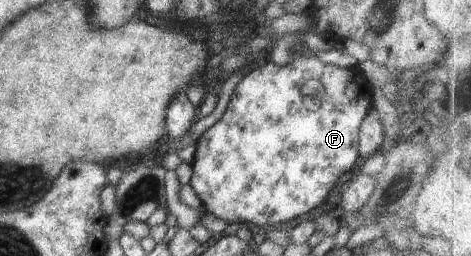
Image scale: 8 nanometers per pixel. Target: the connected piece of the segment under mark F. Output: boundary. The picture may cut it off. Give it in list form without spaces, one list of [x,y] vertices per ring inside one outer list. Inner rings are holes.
[[[313,51],[304,52],[298,58],[291,59],[291,61],[284,65],[279,66],[269,60],[264,66],[255,67],[252,72],[249,72],[240,80],[240,84],[236,86],[228,110],[226,114],[212,126],[208,128],[202,138],[197,140],[196,156],[193,161],[193,172],[190,179],[190,186],[196,192],[196,196],[200,198],[200,202],[204,204],[206,212],[214,214],[218,218],[228,222],[228,224],[256,224],[265,229],[272,229],[275,224],[282,224],[288,222],[302,214],[307,214],[314,210],[319,204],[326,200],[326,196],[330,194],[330,190],[334,188],[334,184],[338,182],[338,178],[342,174],[353,170],[357,164],[359,156],[359,130],[362,120],[368,110],[373,107],[373,86],[371,82],[365,77],[365,74],[359,68],[344,68],[334,66],[333,64],[324,64],[322,60],[318,60],[314,56]]]

